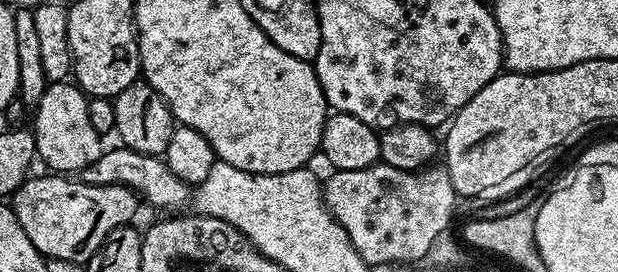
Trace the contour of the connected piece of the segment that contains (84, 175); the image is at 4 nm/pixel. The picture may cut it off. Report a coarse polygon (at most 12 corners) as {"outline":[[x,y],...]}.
{"outline":[[105,148],[78,179],[180,211],[193,190],[163,156]]}

